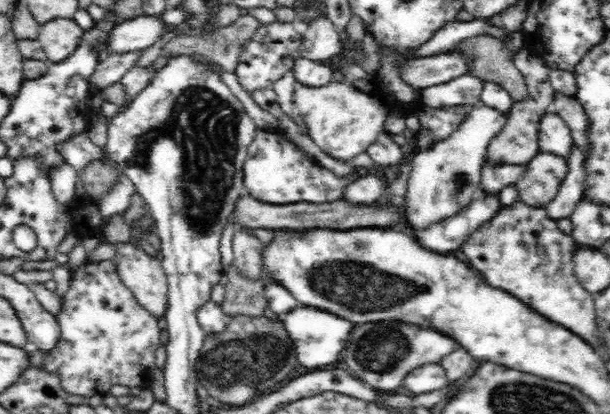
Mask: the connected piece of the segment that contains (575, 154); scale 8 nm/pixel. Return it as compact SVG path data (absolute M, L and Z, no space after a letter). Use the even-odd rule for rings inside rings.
M573 143L570 147L568 159L568 176L560 184L556 197L544 206L548 217L553 220L566 219L571 217L578 202L582 200L582 189L584 189L583 164L586 155Z

